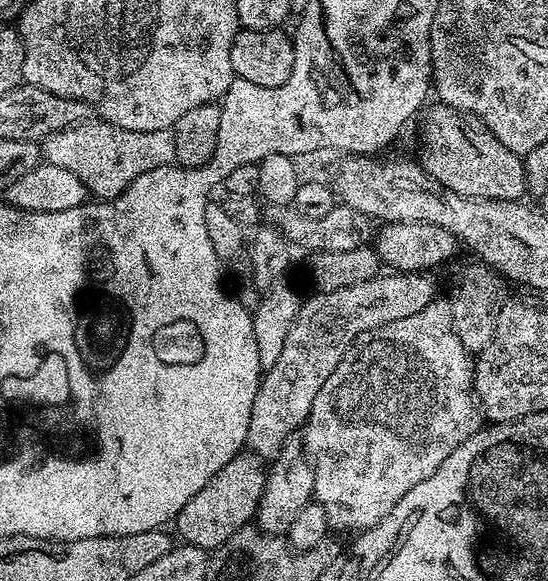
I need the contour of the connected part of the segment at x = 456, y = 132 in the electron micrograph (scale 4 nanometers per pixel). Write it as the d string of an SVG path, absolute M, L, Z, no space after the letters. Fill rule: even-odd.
M440 102L434 105L429 113L424 113L425 121L421 124L421 169L431 174L431 178L443 182L443 186L464 196L474 196L480 200L520 201L524 197L521 195L526 195L527 192L524 159L507 150L507 146L503 146L499 138L495 138L495 134L491 134L476 116L468 112L458 112L456 108Z

